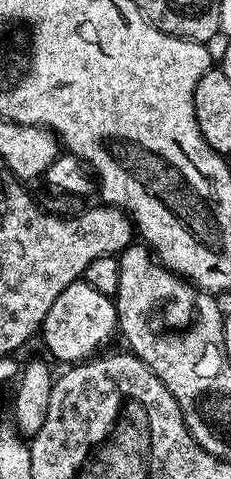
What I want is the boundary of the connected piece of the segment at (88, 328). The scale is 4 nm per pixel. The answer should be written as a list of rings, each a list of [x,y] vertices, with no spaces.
[[[80,278],[74,280],[69,286],[65,286],[65,290],[61,290],[61,294],[57,294],[57,300],[49,306],[49,312],[45,314],[43,319],[43,327],[41,329],[41,337],[43,336],[43,344],[56,356],[59,360],[64,360],[67,366],[77,365],[80,362],[92,359],[100,350],[111,340],[111,335],[117,332],[117,319],[115,314],[115,301],[110,296],[101,294],[93,286],[89,286],[86,280]]]

